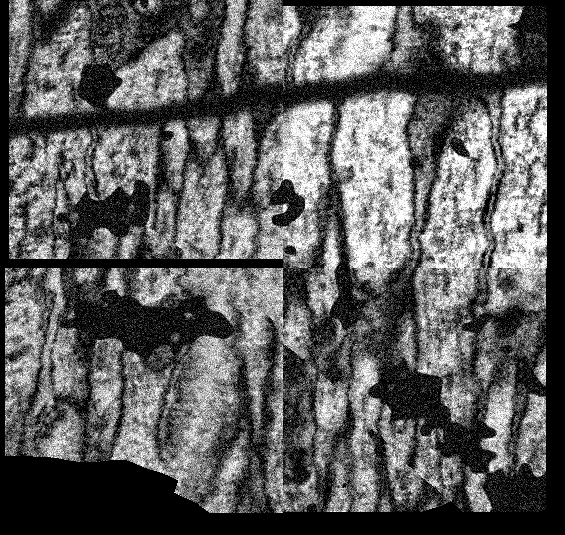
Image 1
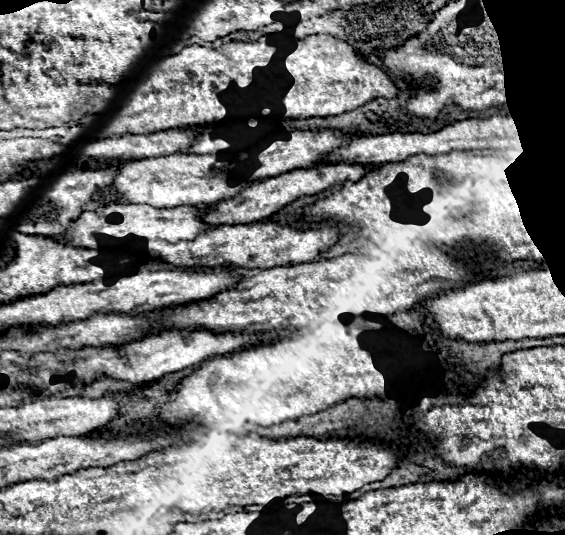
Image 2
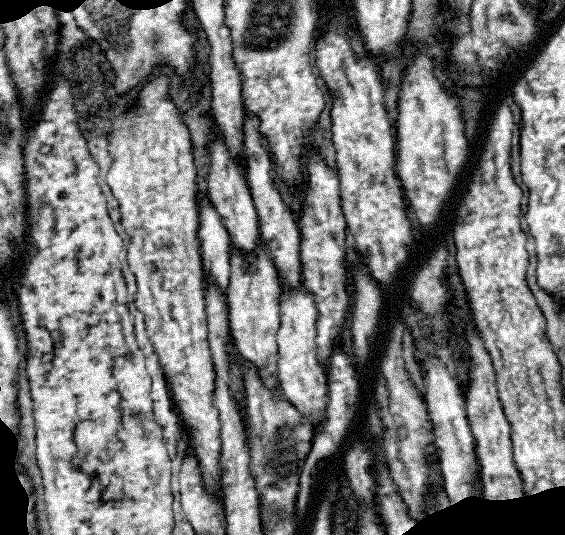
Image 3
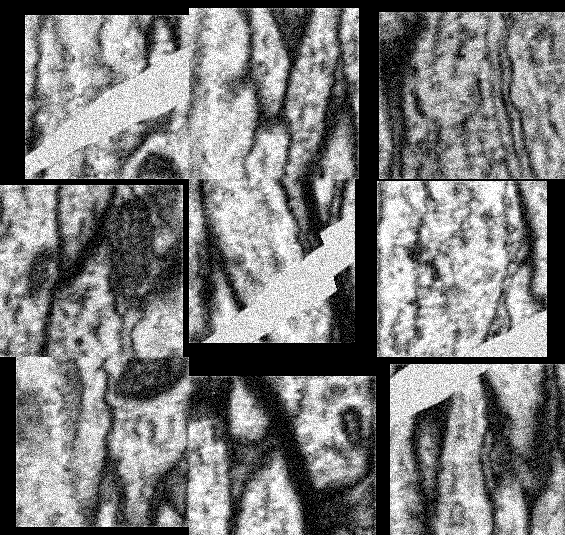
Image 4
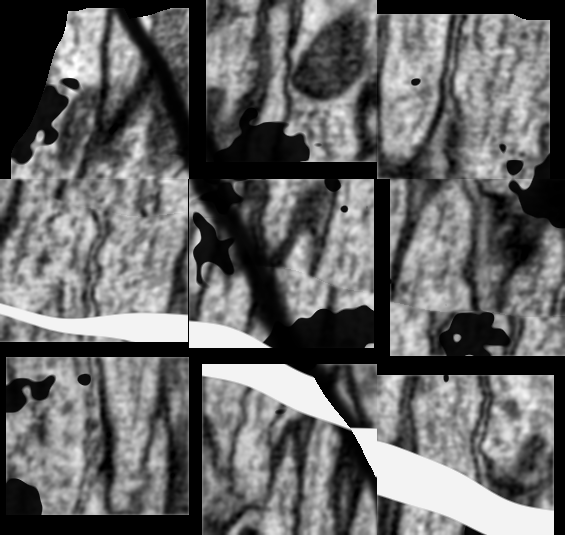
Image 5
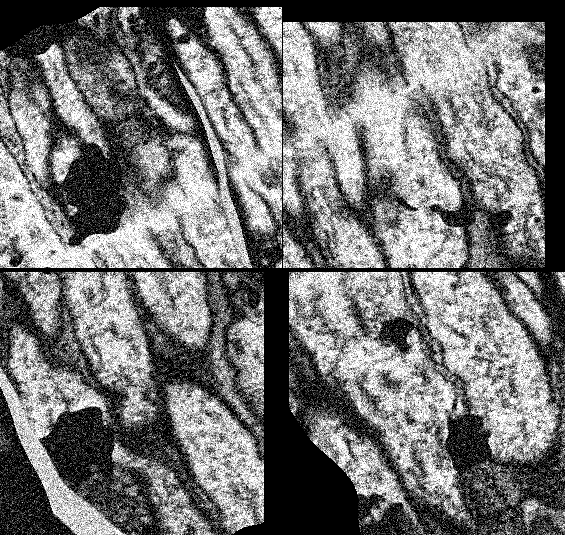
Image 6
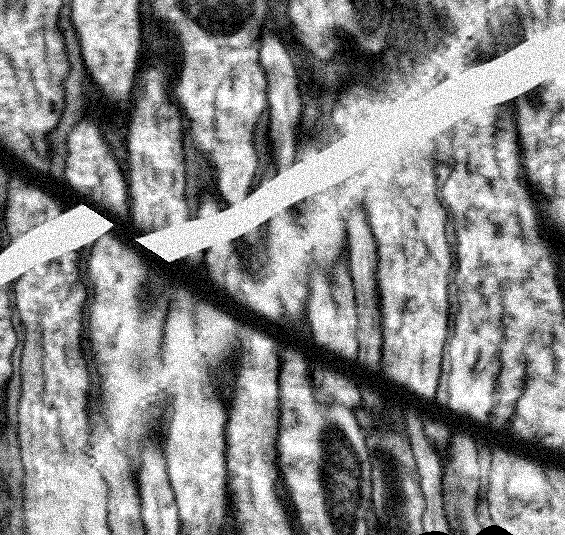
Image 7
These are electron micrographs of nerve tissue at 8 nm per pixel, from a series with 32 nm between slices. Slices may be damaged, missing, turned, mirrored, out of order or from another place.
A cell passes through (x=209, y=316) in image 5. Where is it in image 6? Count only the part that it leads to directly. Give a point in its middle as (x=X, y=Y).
(x=230, y=260)

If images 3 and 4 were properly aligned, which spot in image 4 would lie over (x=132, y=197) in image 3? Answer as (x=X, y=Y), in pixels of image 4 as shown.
(x=152, y=354)

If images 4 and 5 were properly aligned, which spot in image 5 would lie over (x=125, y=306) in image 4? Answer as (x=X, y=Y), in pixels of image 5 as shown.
(x=167, y=157)

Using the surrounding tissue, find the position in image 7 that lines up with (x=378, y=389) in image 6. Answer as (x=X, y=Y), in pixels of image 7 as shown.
(x=507, y=222)

